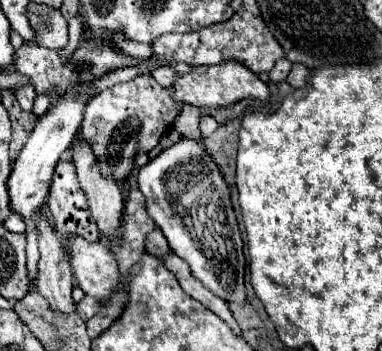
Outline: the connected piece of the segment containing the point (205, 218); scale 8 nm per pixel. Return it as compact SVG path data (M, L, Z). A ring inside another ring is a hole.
M181 138L163 150L137 174L139 190L147 198L147 212L161 228L173 254L183 258L191 274L225 302L245 304L245 256L241 232L229 200L229 188L205 152L201 140Z

